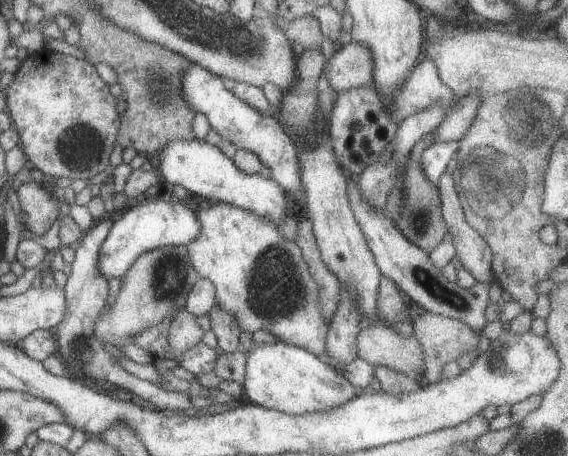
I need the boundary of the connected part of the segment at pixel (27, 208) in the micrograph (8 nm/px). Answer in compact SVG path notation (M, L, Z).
M35 176L21 184L16 193L20 210L24 214L23 228L33 232L35 236L47 232L55 219L60 216L56 197L49 195L42 188Z

